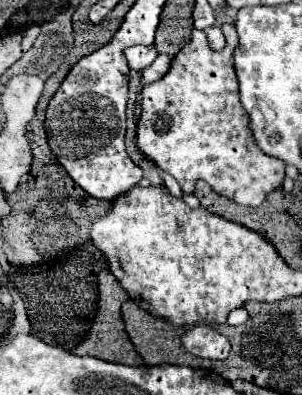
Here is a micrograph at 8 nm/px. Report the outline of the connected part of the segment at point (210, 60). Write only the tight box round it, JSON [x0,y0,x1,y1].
[138,23,286,207]

